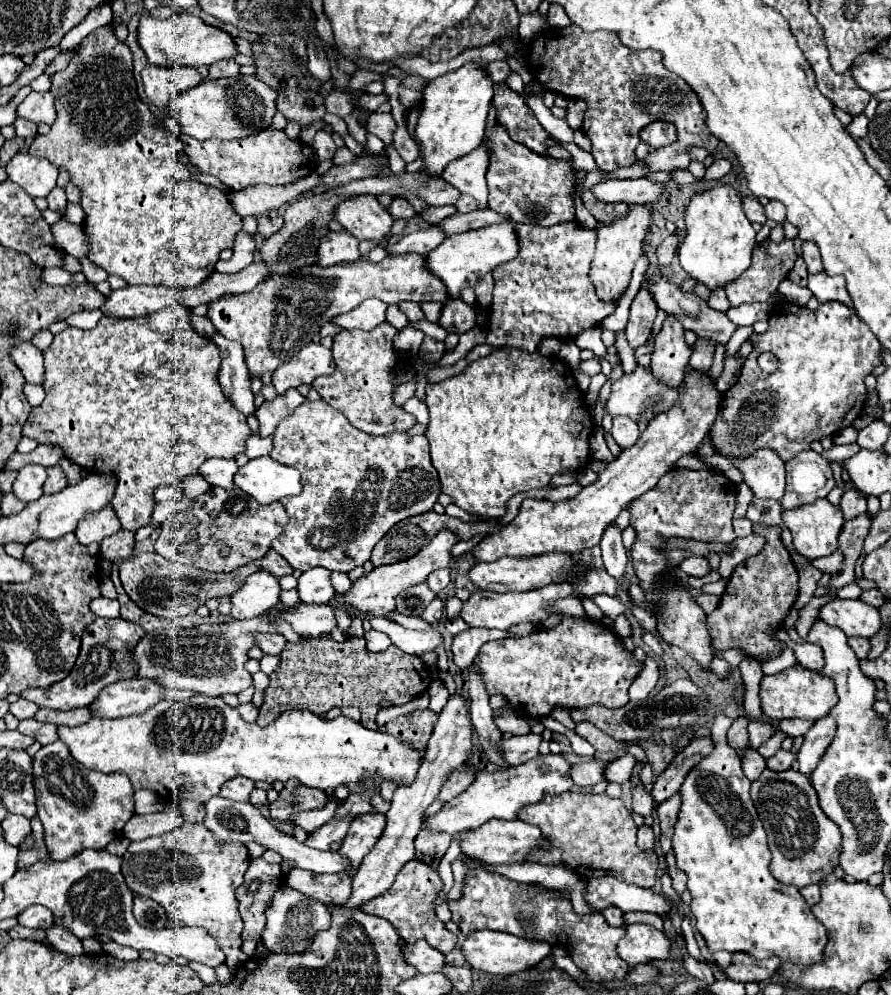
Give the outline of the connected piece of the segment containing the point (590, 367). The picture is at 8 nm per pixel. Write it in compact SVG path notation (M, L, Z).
M593 357L593 359L589 359L589 361L581 361L581 363L579 363L579 371L587 373L589 377L593 377L593 375L601 373L601 365L599 365L599 359L597 359L597 357Z

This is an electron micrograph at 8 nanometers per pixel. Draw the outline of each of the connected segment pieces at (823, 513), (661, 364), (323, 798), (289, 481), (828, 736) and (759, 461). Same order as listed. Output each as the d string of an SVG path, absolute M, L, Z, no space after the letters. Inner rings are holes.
M819 499L807 507L783 513L783 523L793 535L793 549L803 557L827 557L839 549L839 533L843 529L843 513L827 499Z
M671 315L665 319L661 333L655 339L655 351L651 355L651 373L655 379L669 387L683 383L683 371L689 363L691 347L683 339L683 327Z
M289 779L285 783L285 789L279 793L279 799L273 805L269 805L269 809L271 809L271 817L287 821L293 813L319 809L325 807L325 803L327 803L327 795L323 791L303 787L297 779Z
M259 457L237 469L235 485L257 503L267 505L281 497L297 495L301 491L301 475L271 457Z
M831 715L821 717L805 735L803 735L803 745L797 753L799 761L799 773L811 775L813 769L819 765L821 757L825 755L829 743L835 737L835 719Z
M761 449L755 455L739 461L731 459L737 469L741 469L745 483L757 499L781 499L785 491L785 465L771 451Z

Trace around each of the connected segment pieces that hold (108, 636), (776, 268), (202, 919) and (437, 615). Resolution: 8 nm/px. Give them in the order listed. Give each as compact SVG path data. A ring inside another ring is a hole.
M121 617L117 619L95 619L83 633L81 639L81 653L77 657L75 667L71 669L71 673L49 687L31 687L21 691L19 695L35 705L39 705L41 709L59 709L59 711L69 711L75 707L87 707L95 701L95 695L99 695L99 691L105 685L111 685L115 681L121 679L133 679L137 677L137 665L133 661L133 649L139 643L139 639L143 639L145 631L141 625L125 621Z
M765 239L763 243L757 243L753 249L753 265L739 279L735 279L735 283L729 283L725 287L725 293L727 293L731 307L739 307L741 303L765 303L765 301L769 301L769 297L777 291L777 285L791 271L795 259L797 259L797 251L793 245L793 239L783 239L781 243L773 243L771 239Z
M185 823L177 831L133 841L123 855L123 877L133 893L149 897L165 907L167 915L181 925L205 927L227 955L231 969L249 957L241 951L243 919L237 909L235 891L249 867L249 853L243 843L221 841L205 825Z
M435 597L433 603L429 603L429 605L425 607L421 619L425 619L427 623L433 625L433 623L437 623L437 621L441 619L441 615L443 615L443 601L441 601L439 597Z

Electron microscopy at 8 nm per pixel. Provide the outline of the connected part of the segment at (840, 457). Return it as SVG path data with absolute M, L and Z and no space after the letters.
M851 443L851 445L833 445L829 451L823 451L821 455L827 459L827 461L839 461L843 463L847 457L851 457L853 453L857 453L861 447L857 443Z

